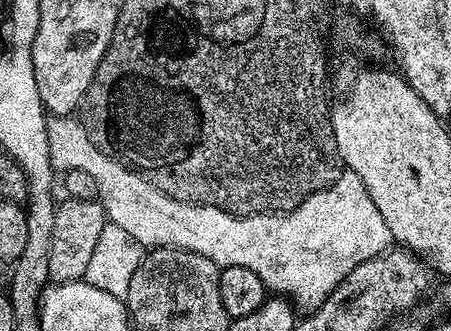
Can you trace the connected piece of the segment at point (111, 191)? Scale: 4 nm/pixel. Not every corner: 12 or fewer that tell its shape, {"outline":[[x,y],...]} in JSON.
{"outline":[[48,118],[56,172],[94,176],[142,248],[250,268],[300,312],[370,257],[386,220],[355,172],[288,213],[179,202]]}

